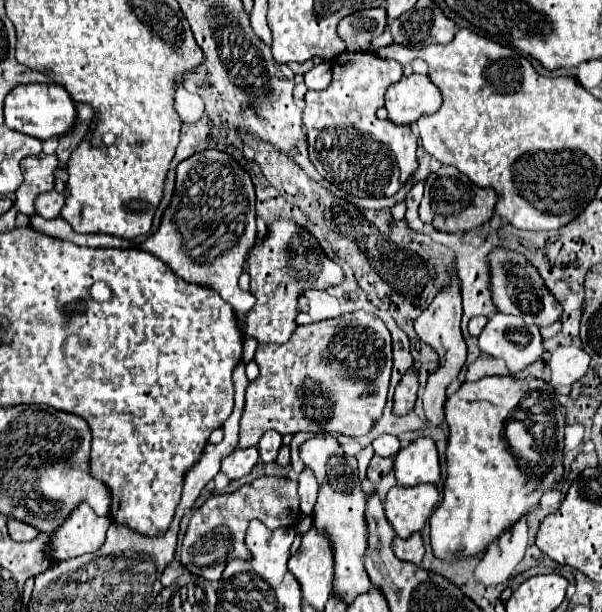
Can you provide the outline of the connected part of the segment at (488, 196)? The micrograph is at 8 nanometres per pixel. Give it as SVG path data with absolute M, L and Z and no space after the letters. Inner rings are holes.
M441 166L425 180L425 196L419 204L419 216L425 224L433 224L441 232L475 230L489 222L495 212L497 194L493 188L479 188L455 166Z

